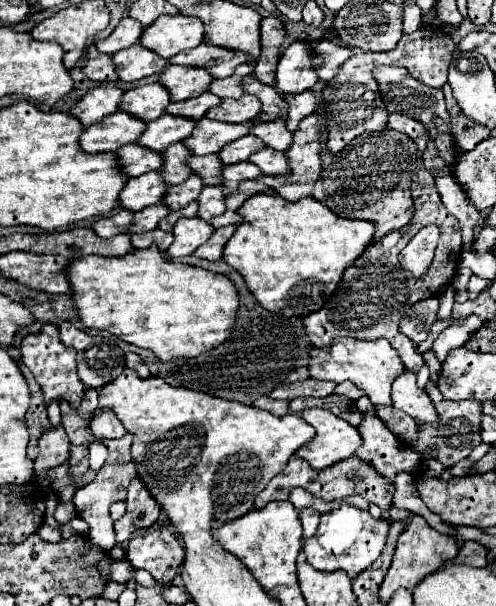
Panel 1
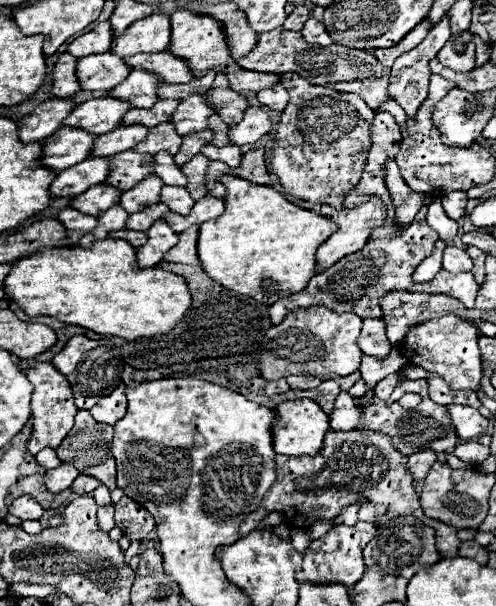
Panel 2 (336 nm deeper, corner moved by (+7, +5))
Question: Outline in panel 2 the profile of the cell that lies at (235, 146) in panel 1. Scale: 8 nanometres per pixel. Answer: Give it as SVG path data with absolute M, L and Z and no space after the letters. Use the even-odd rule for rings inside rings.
M197 132L183 136L183 144L181 144L179 152L175 154L175 164L183 166L183 164L185 164L185 162L189 162L195 154L199 154L201 146L205 146L205 144L207 144L207 142L205 142Z

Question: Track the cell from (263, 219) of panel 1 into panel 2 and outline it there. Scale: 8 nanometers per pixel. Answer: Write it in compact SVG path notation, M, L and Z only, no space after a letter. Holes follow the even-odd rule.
M221 176L219 182L225 186L225 212L215 218L207 220L199 226L199 240L197 240L197 254L203 270L225 288L251 296L261 304L275 304L281 298L287 298L295 292L301 292L307 282L315 274L315 252L317 248L337 230L329 218L323 218L311 210L303 210L291 204L283 194L279 194L273 186L257 186L251 182L237 178L237 176Z

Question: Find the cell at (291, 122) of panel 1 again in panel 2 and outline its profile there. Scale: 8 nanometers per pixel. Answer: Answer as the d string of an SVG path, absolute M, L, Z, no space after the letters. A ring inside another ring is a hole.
M249 106L239 124L229 126L229 142L237 146L255 144L261 136L269 134L271 120L261 106Z

